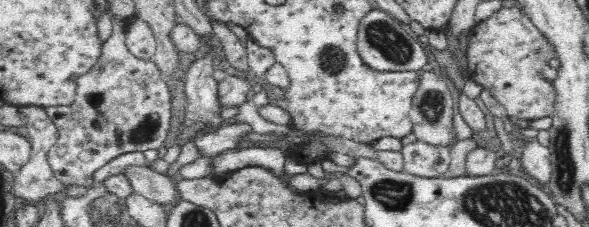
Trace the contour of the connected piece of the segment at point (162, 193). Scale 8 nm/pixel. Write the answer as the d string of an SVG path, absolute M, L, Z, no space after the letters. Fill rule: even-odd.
M132 165L124 169L124 175L130 181L133 192L169 210L181 200L180 192L171 178L151 170L149 165Z

